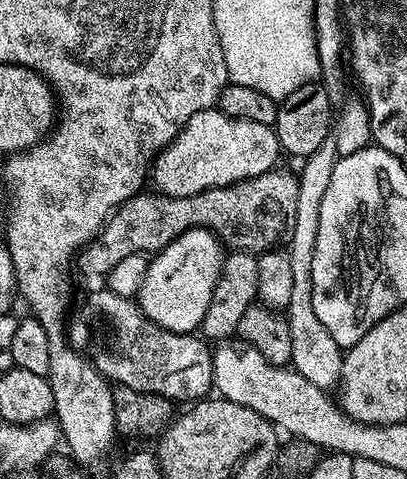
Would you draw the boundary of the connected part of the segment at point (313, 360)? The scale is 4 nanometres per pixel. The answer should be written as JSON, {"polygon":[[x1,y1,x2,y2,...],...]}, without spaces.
{"polygon":[[328,137,325,141,321,141,321,145,317,148,317,153,306,156,302,160,303,168,297,171,297,178,299,180,297,207,291,218,291,226,289,228,289,240,291,239,291,244,286,244,285,247,285,250,289,253,290,267,293,272,293,290,291,290,289,296,289,305,285,309,285,318,289,325,289,341,293,341,290,366,297,373,301,373,301,377,305,377,305,381,309,381,314,387,319,387,325,392,330,392,338,384,341,377,341,369,343,368,345,351,344,348,337,345,337,341,333,341,333,337,329,337,329,329,325,329,325,325,321,325,317,312,313,310,311,270,313,269,313,248,317,246,317,225,321,221,321,201,325,198,325,189,333,177,333,169,340,158,337,141,334,137]]}

